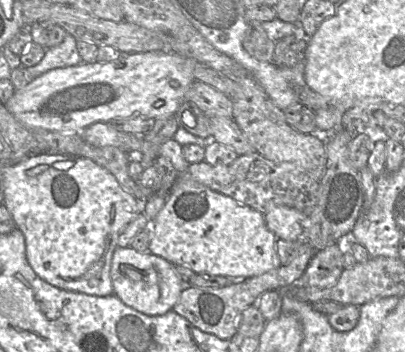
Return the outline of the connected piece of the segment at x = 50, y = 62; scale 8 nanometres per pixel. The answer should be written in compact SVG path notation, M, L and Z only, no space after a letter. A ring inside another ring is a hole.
M67 33L62 43L46 48L44 57L37 65L24 68L27 82L31 82L52 69L70 67L82 63L76 45L76 39Z

